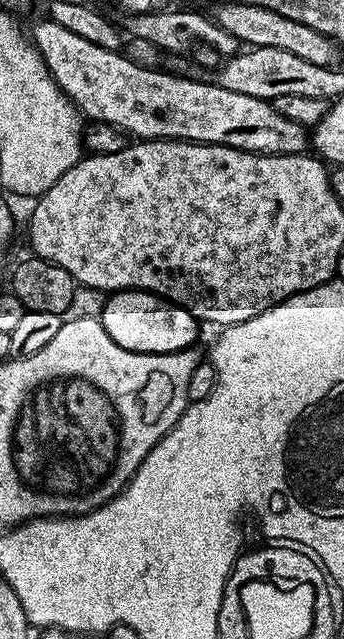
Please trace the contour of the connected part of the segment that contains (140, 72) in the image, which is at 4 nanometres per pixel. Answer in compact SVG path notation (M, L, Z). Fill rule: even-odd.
M49 17L35 25L32 42L56 85L87 120L107 123L135 140L183 139L185 143L224 145L257 155L300 155L307 150L307 128L276 112L272 103L265 99L248 97L248 93L232 93L232 89L221 88L214 81L201 83L198 79L185 79L188 78L185 74L170 69L158 71L157 66L144 67L134 62L129 54L94 45Z

